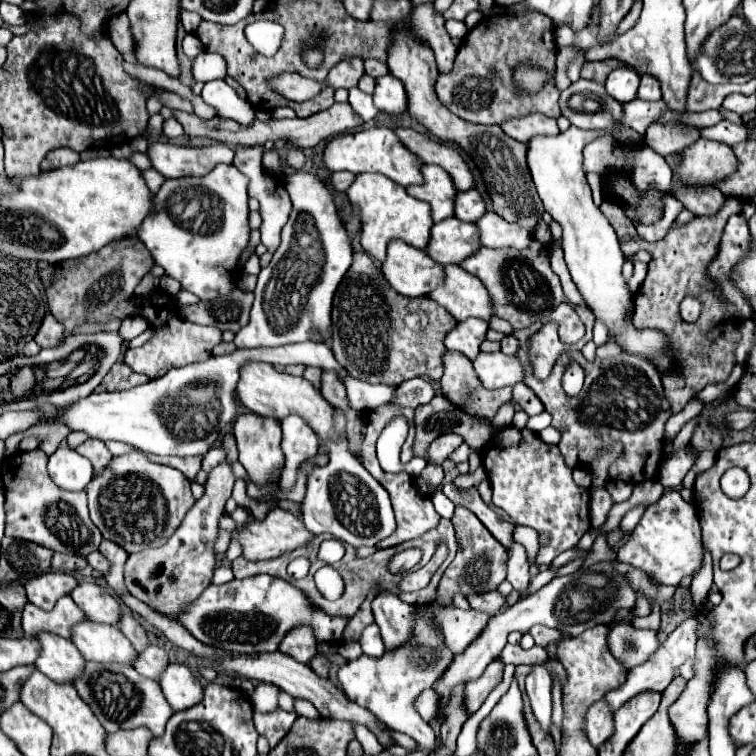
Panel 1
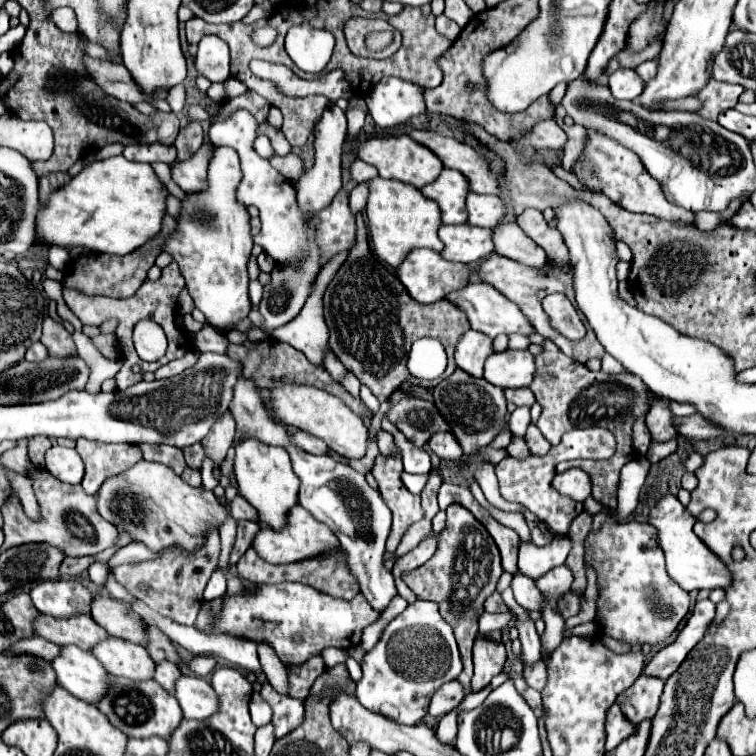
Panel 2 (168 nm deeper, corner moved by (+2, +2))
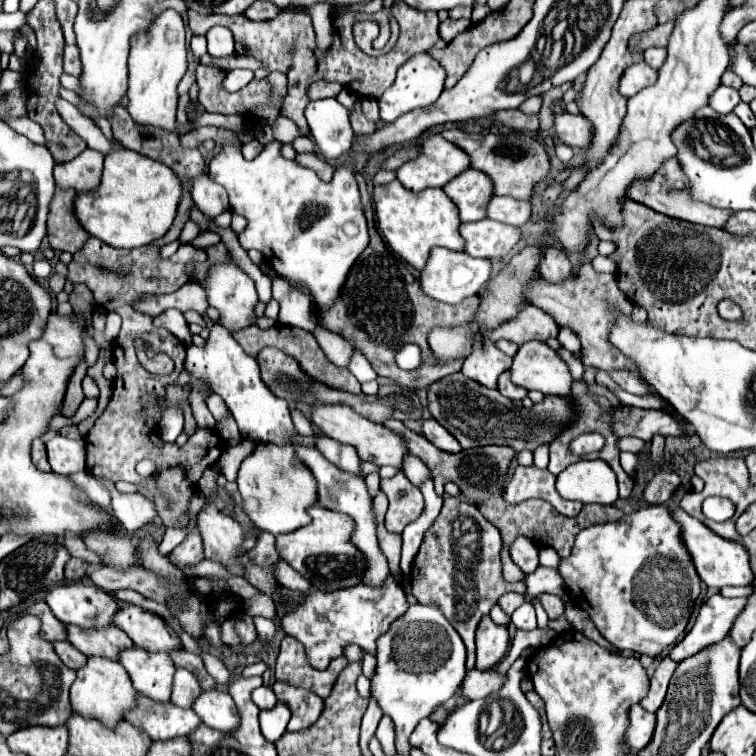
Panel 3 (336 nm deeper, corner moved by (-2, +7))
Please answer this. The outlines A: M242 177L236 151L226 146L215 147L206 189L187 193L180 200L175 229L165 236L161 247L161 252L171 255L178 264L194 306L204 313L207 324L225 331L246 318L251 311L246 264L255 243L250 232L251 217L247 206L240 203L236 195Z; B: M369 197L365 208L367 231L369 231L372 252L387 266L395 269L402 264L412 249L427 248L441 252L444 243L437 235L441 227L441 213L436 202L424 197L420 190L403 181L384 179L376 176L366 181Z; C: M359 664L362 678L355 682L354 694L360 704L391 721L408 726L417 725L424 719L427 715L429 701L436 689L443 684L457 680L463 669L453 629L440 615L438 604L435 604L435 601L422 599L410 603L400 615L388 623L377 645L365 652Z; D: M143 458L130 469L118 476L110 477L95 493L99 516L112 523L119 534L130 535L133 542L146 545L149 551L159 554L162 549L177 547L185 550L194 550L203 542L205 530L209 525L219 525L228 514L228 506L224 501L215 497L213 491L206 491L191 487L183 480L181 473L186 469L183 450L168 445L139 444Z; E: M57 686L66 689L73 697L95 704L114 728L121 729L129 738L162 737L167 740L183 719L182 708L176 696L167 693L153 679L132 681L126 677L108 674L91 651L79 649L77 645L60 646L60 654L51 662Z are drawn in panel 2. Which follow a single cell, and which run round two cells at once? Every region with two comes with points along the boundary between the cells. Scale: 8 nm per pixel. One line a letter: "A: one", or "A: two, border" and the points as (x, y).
A: one
B: one
C: one
D: two, border (142, 458), (161, 462), (180, 474)
E: two, border (109, 674), (106, 677), (106, 689), (100, 695), (96, 704)

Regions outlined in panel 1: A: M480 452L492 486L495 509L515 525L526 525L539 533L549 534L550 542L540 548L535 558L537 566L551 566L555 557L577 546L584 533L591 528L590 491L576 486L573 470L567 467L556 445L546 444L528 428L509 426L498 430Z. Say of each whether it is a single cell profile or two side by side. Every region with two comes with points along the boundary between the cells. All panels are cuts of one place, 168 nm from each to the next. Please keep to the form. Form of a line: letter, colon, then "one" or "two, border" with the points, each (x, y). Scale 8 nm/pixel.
A: one

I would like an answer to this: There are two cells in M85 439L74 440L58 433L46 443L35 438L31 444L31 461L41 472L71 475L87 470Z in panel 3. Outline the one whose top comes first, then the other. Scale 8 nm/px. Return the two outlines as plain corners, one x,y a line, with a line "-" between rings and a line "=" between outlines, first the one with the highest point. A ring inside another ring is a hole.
58,433
46,443
51,473
71,475
87,470
85,439
74,440
=
42,437
35,438
31,444
31,461
41,472
51,473
46,445

